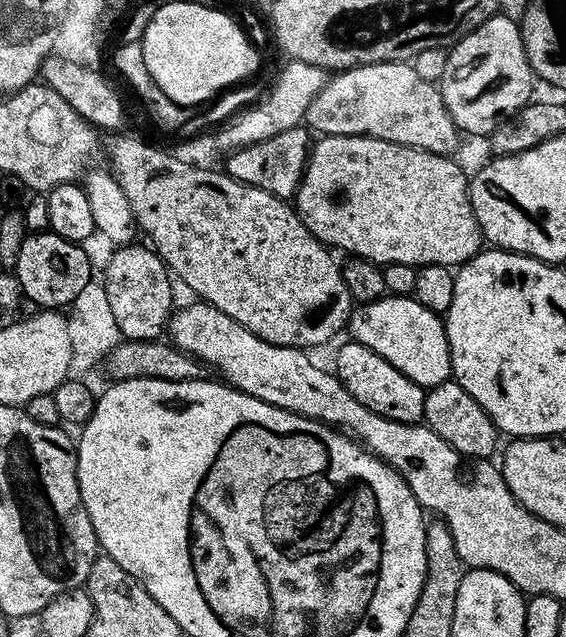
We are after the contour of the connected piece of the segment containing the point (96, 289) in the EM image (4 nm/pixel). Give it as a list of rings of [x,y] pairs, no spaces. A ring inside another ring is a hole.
[[[93,278],[87,282],[86,288],[72,302],[67,319],[71,348],[69,377],[75,382],[85,384],[92,394],[99,395],[106,380],[95,367],[99,363],[101,365],[107,359],[108,353],[122,340],[118,324],[114,323],[113,313],[110,312],[103,279]]]

